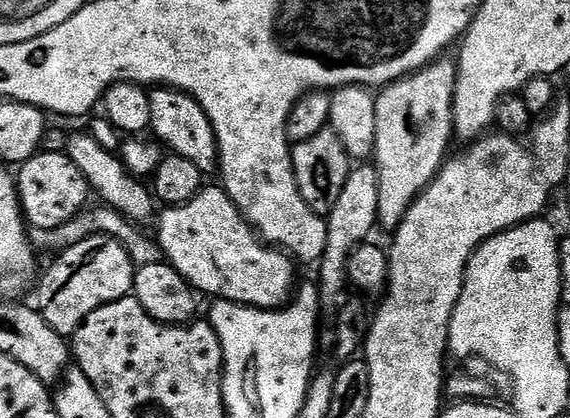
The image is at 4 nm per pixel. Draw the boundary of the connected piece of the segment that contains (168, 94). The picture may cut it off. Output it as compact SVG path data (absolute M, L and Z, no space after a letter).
M153 88L149 90L151 100L151 124L149 130L152 137L160 142L166 151L178 154L191 160L202 175L216 171L219 166L217 156L217 134L213 131L207 112L193 99L176 88Z

